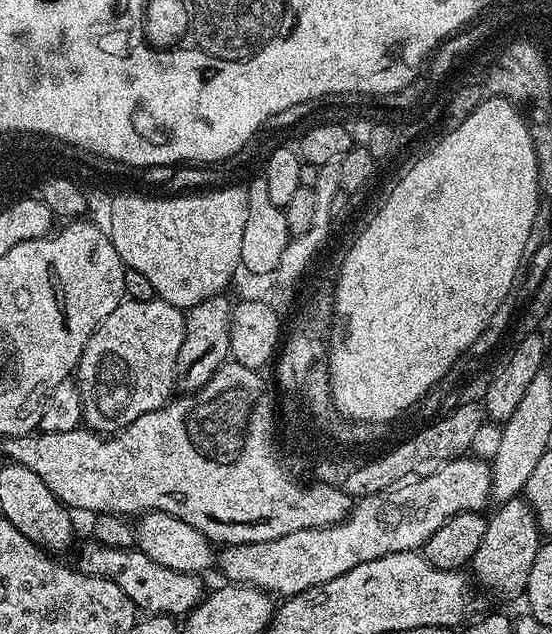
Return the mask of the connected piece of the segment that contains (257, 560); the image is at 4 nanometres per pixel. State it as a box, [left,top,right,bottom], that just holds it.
[217,456,491,596]

